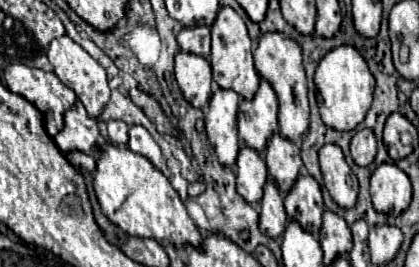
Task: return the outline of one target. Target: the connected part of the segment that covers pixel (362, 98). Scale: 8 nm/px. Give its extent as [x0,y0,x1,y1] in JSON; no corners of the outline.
[314,44,374,132]

